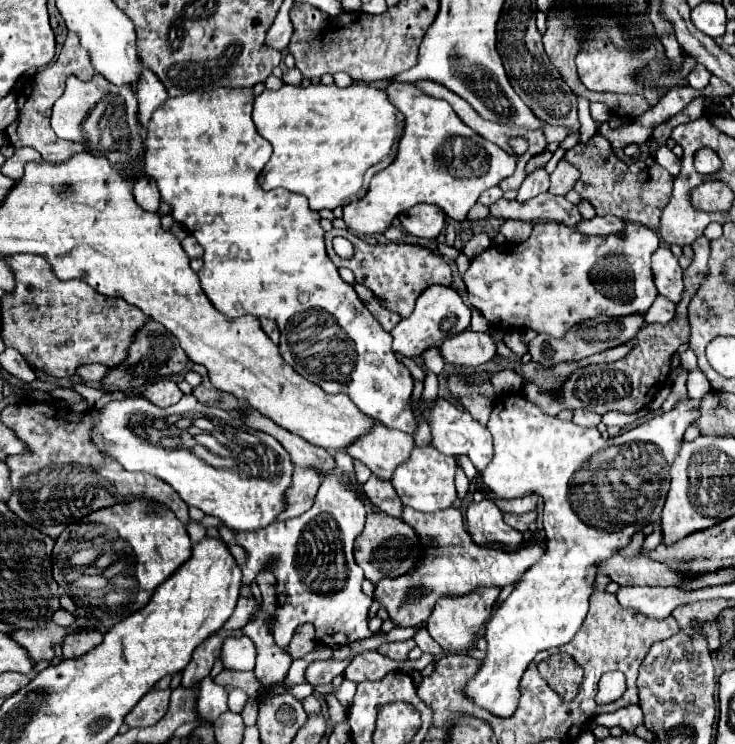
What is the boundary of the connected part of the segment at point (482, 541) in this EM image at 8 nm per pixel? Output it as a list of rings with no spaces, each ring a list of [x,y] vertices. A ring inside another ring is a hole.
[[[489,500],[471,502],[467,512],[467,530],[475,544],[485,546],[489,542],[501,542],[507,550],[515,550],[523,542],[523,534],[503,522],[503,512]]]

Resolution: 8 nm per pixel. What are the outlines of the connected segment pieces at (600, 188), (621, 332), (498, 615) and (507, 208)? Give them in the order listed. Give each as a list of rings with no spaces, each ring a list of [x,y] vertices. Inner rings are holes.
[[[595,134],[589,142],[577,144],[575,148],[567,150],[565,160],[569,160],[581,172],[581,178],[575,184],[575,192],[583,200],[587,200],[597,210],[599,216],[613,214],[613,216],[649,226],[651,230],[659,226],[661,210],[667,206],[671,198],[671,190],[673,190],[673,178],[667,174],[665,168],[655,164],[649,170],[631,174],[627,164],[615,156],[613,148],[609,146],[605,138],[601,138],[601,134]],[[657,192],[659,192],[659,198],[657,198]]]
[[[641,314],[623,316],[623,318],[597,316],[597,318],[585,320],[585,322],[579,322],[577,326],[573,326],[573,330],[569,330],[569,334],[565,334],[565,338],[549,338],[547,334],[537,334],[529,342],[531,362],[535,362],[539,368],[553,368],[559,362],[579,362],[591,354],[597,354],[597,352],[603,352],[603,350],[609,350],[613,346],[633,340],[633,336],[639,332],[641,324],[643,324]]]
[[[521,392],[501,394],[497,398],[489,418],[489,432],[493,434],[493,442],[495,442],[495,456],[493,456],[493,462],[485,468],[485,472],[481,472],[481,478],[483,478],[483,484],[489,488],[489,492],[495,494],[497,498],[519,498],[528,493],[543,496],[545,500],[543,528],[547,538],[547,546],[545,546],[547,552],[537,564],[533,564],[521,576],[521,580],[513,586],[513,592],[509,594],[509,598],[495,610],[495,614],[485,624],[487,656],[481,660],[477,674],[473,674],[473,678],[463,686],[463,694],[469,700],[473,700],[479,708],[499,718],[511,718],[519,702],[521,676],[527,670],[527,666],[533,662],[533,658],[541,650],[567,644],[577,634],[577,630],[581,628],[587,616],[589,596],[593,592],[593,580],[597,574],[597,562],[613,556],[617,548],[627,546],[631,536],[637,530],[659,520],[663,502],[669,490],[669,468],[677,458],[683,432],[687,430],[687,426],[691,426],[699,418],[699,406],[701,406],[701,398],[679,402],[671,412],[653,416],[643,424],[639,424],[637,428],[605,440],[601,438],[597,428],[581,428],[573,422],[563,422],[557,416],[545,414],[535,402],[527,400]],[[617,458],[623,458],[623,468],[627,476],[627,480],[623,478],[623,482],[639,482],[637,496],[645,496],[643,502],[637,502],[637,520],[611,520],[609,514],[617,514],[617,512],[601,512],[603,500],[601,496],[593,496],[595,482],[599,476],[599,466],[611,470]]]
[[[543,192],[525,204],[501,198],[497,204],[491,206],[491,214],[505,218],[505,220],[507,218],[527,220],[527,222],[553,220],[553,222],[565,224],[569,228],[575,228],[583,220],[575,204],[567,202],[563,196],[553,196],[549,192]]]

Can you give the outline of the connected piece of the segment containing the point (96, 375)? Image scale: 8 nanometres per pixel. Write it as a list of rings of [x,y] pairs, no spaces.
[[[89,364],[89,366],[77,368],[77,376],[81,376],[85,382],[101,382],[101,378],[105,378],[107,372],[109,372],[107,366],[101,366],[101,364]]]

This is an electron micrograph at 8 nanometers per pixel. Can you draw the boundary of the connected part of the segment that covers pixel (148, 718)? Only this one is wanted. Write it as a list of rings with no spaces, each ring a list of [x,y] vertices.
[[[151,690],[149,694],[145,694],[141,698],[141,702],[125,716],[125,724],[129,728],[137,728],[137,726],[153,726],[157,724],[167,708],[169,708],[169,696],[171,696],[171,690]]]

